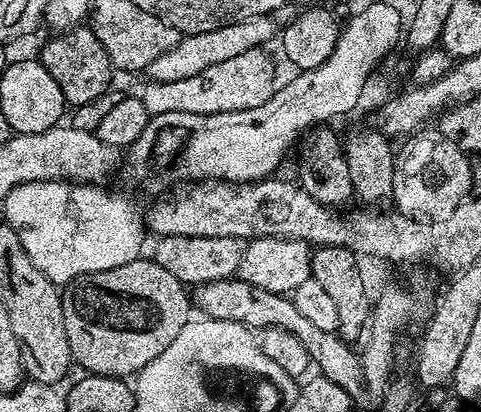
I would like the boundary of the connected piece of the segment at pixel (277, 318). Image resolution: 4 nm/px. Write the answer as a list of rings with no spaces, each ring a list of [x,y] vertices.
[[[232,278],[229,280],[209,281],[198,285],[193,292],[193,304],[199,308],[208,320],[224,320],[225,322],[237,322],[245,324],[252,330],[265,328],[284,328],[297,338],[301,338],[301,346],[312,358],[314,367],[325,378],[337,382],[349,393],[358,393],[358,388],[363,384],[363,366],[357,352],[352,345],[334,332],[321,330],[310,318],[305,318],[301,310],[297,310],[294,299],[282,292],[270,292],[261,290],[261,286],[253,286],[249,282]]]

